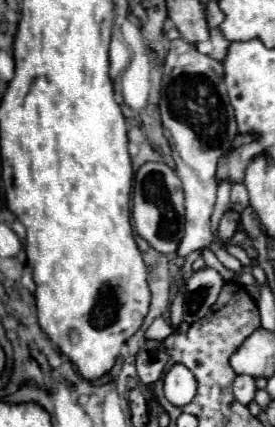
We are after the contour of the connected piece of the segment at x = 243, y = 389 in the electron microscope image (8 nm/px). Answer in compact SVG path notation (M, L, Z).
M239 375L233 383L233 393L235 393L235 399L241 403L241 405L249 405L253 399L255 399L255 379L253 377L247 377L247 375Z

